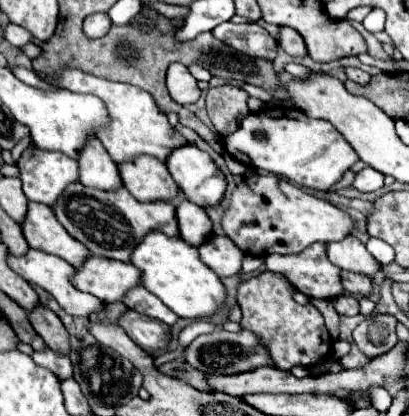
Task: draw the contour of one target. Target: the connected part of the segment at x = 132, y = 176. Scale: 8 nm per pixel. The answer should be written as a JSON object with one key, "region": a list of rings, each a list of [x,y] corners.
{"region":[[[139,155],[117,167],[123,187],[127,187],[127,191],[131,191],[131,195],[139,201],[169,201],[177,195],[177,183],[165,163],[155,157]]]}

